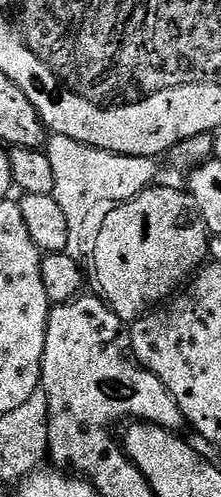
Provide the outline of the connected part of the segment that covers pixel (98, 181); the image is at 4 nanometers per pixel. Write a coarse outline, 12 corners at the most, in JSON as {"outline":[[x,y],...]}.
{"outline":[[53,134],[45,151],[66,213],[65,253],[91,254],[86,228],[103,196],[126,202],[156,161]]}

